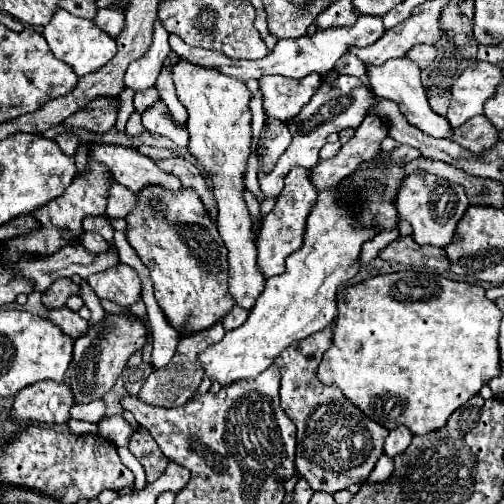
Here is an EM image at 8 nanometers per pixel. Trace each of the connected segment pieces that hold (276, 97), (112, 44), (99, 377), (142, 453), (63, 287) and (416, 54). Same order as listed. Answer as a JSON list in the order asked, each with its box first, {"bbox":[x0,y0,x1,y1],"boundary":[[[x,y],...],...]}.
[{"bbox":[260,74,322,122],"boundary":[[[308,74],[302,80],[292,80],[282,76],[260,78],[260,90],[264,94],[266,114],[282,122],[298,116],[302,106],[310,102],[320,84],[322,84],[320,74]]]},{"bbox":[42,8,116,76],"boundary":[[[62,8],[56,10],[54,18],[50,20],[50,24],[44,26],[42,34],[44,34],[50,50],[54,52],[54,56],[60,58],[62,62],[66,62],[78,76],[100,70],[116,54],[116,40],[114,38],[110,38],[106,32],[98,30],[98,26],[92,20],[72,16]]]},{"bbox":[70,314,146,404],"boundary":[[[106,314],[98,326],[90,328],[86,336],[78,338],[78,342],[74,344],[74,374],[70,376],[74,402],[88,404],[92,400],[102,398],[116,384],[130,354],[144,346],[146,336],[146,328],[136,318],[128,320],[118,314]]]},{"bbox":[128,428,168,484],"boundary":[[[138,428],[132,434],[128,448],[138,458],[138,462],[144,466],[148,484],[162,476],[162,472],[168,466],[168,458],[162,454],[162,450],[158,448],[158,444],[154,442],[154,438],[150,436],[150,432],[146,428]]]},{"bbox":[42,278,80,310],"boundary":[[[58,278],[44,294],[42,294],[42,304],[52,310],[52,308],[62,308],[66,306],[68,296],[80,294],[80,286],[74,284],[70,278]]]},{"bbox":[408,44,436,68],"boundary":[[[426,44],[414,46],[414,48],[408,52],[408,58],[414,60],[420,68],[426,68],[426,66],[436,58],[436,48],[434,48],[434,46],[426,46]]]}]

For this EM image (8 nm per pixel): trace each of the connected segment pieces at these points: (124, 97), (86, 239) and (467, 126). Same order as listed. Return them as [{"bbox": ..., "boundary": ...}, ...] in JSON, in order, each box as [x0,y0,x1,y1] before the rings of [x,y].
[{"bbox":[116,88,134,130],"boundary":[[[124,88],[124,92],[122,92],[118,98],[120,98],[120,112],[118,112],[116,128],[118,128],[118,130],[124,130],[124,128],[126,128],[128,118],[130,118],[130,116],[132,116],[132,112],[134,112],[134,104],[132,104],[134,90],[132,90],[132,88]]]},{"bbox":[80,231,109,254],"boundary":[[[86,231],[80,243],[89,251],[99,254],[109,249],[108,242],[99,234]]]},{"bbox":[450,116,498,154],"boundary":[[[474,116],[460,128],[454,128],[450,140],[458,142],[466,150],[472,150],[474,154],[482,154],[484,150],[498,144],[498,130],[484,116]]]}]

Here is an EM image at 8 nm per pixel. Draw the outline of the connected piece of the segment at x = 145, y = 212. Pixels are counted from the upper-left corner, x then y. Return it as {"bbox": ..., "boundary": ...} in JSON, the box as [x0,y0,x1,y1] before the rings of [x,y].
{"bbox":[126,186,234,334],"boundary":[[[148,186],[138,196],[138,204],[134,212],[126,216],[128,230],[126,238],[150,270],[154,282],[154,296],[158,306],[162,308],[166,320],[178,330],[178,334],[198,334],[198,330],[208,330],[210,326],[224,320],[228,310],[234,308],[234,298],[228,292],[228,262],[226,262],[226,248],[216,230],[216,224],[208,218],[208,212],[194,190],[180,190],[172,192],[162,186]]]}

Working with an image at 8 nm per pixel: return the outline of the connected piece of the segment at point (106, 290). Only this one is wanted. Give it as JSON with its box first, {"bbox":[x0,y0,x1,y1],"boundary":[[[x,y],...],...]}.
{"bbox":[86,264,142,308],"boundary":[[[118,264],[110,270],[96,272],[86,278],[98,298],[106,298],[124,308],[130,308],[140,300],[142,284],[140,276],[126,264]]]}

